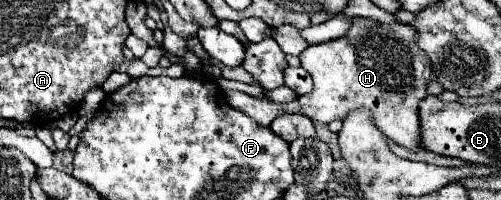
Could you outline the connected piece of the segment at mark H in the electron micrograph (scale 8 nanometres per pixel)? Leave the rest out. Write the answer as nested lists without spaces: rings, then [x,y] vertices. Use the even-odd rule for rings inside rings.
[[[355,18],[347,36],[307,46],[299,58],[315,82],[309,94],[299,96],[305,116],[319,122],[333,122],[343,120],[359,106],[367,106],[379,130],[393,142],[413,152],[425,150],[421,144],[419,102],[429,96],[427,84],[433,68],[427,54],[419,50],[417,32],[409,24],[377,24]]]

